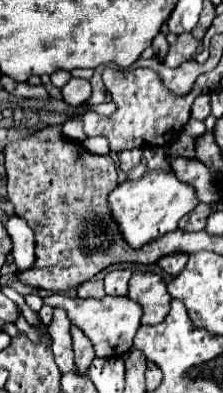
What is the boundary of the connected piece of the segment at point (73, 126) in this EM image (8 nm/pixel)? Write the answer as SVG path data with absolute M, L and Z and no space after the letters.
M68 120L68 122L62 126L62 134L64 134L68 140L80 140L80 142L82 142L82 140L86 138L80 120Z

